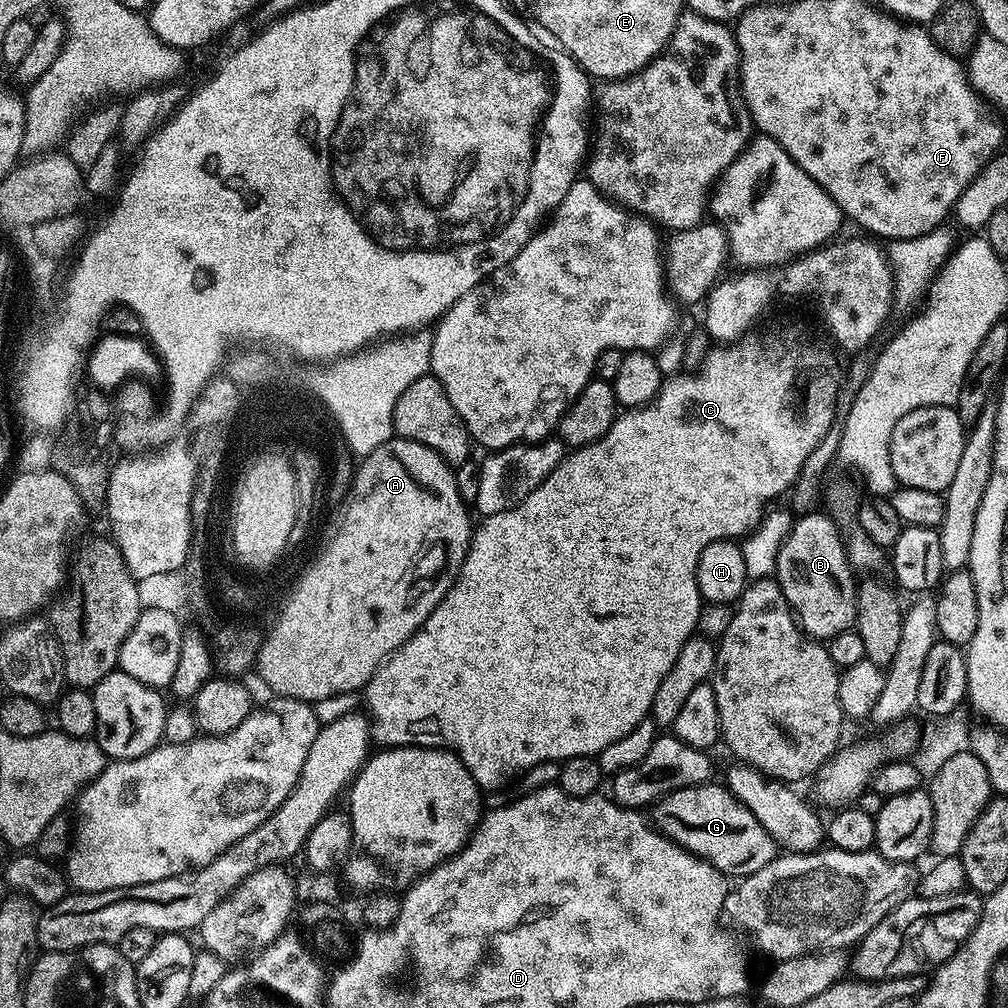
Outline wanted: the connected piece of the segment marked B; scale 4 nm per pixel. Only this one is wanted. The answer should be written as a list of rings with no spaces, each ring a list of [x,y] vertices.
[[[817,510],[808,515],[801,515],[793,523],[790,534],[778,554],[774,578],[780,583],[782,594],[805,636],[817,641],[826,642],[834,634],[842,634],[856,622],[856,590],[854,569],[848,562],[848,550],[844,546],[841,529],[835,520],[823,511]]]

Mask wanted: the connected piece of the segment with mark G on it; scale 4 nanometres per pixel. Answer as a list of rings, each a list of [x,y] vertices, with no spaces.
[[[716,783],[699,784],[666,794],[651,805],[650,820],[663,836],[694,853],[699,860],[714,865],[729,878],[743,878],[776,859],[778,845],[755,814],[723,783]]]

